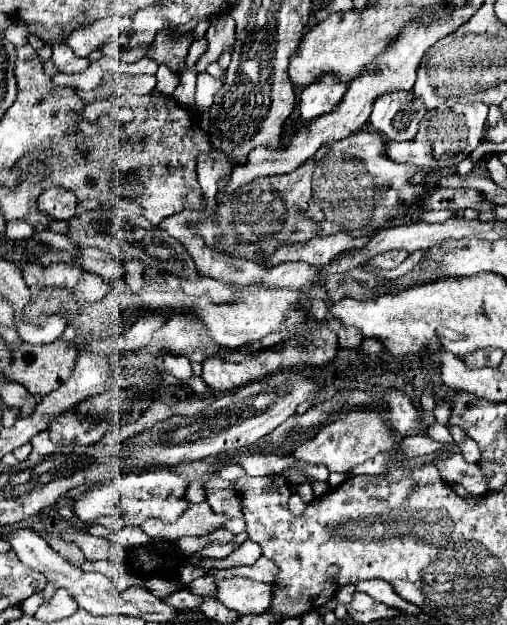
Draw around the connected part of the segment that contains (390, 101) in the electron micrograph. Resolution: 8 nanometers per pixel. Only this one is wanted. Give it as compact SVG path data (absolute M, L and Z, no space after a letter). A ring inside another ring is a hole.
M411 91L383 93L373 103L371 125L385 135L385 139L407 141L415 137L417 125L425 115L425 103Z

